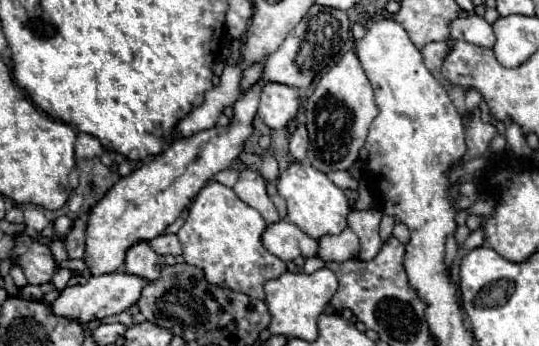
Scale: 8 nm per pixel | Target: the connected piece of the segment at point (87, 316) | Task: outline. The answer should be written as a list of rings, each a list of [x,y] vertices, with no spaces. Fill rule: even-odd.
[[[113,272],[113,274],[105,274],[105,276],[89,276],[85,284],[81,282],[81,284],[65,288],[61,292],[61,296],[55,302],[51,302],[51,310],[53,310],[53,314],[65,316],[73,322],[83,322],[83,324],[97,322],[105,316],[119,314],[119,312],[125,312],[127,308],[131,308],[141,298],[141,290],[143,290],[145,284],[147,284],[147,280],[141,280],[141,276],[133,276],[133,274],[127,274],[127,272]]]

